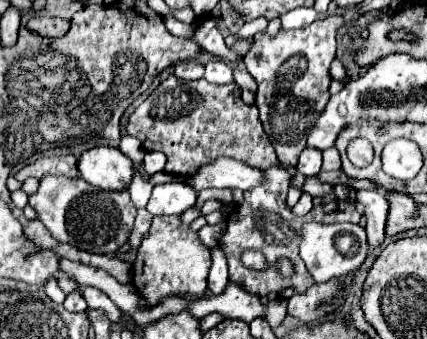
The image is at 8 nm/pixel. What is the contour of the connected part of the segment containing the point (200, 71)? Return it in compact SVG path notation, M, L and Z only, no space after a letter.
M182 61L174 67L174 75L182 81L192 81L192 79L202 79L204 77L204 65L196 61Z

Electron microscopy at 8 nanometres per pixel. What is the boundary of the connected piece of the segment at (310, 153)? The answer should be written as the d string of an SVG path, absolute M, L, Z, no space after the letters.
M306 147L300 153L300 161L296 165L296 171L302 173L302 175L306 175L306 177L310 177L310 175L318 175L320 167L322 167L322 153L316 151L316 149Z

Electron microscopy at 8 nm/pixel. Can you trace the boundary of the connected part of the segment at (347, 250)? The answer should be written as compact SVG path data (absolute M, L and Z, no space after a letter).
M308 221L300 227L300 257L314 277L316 283L324 283L332 277L342 277L354 273L366 259L368 245L366 245L366 231L354 223L316 223Z

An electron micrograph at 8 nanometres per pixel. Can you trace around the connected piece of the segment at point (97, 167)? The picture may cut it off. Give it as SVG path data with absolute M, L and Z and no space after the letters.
M110 145L88 149L78 159L78 171L84 181L98 189L124 191L132 181L132 161Z

